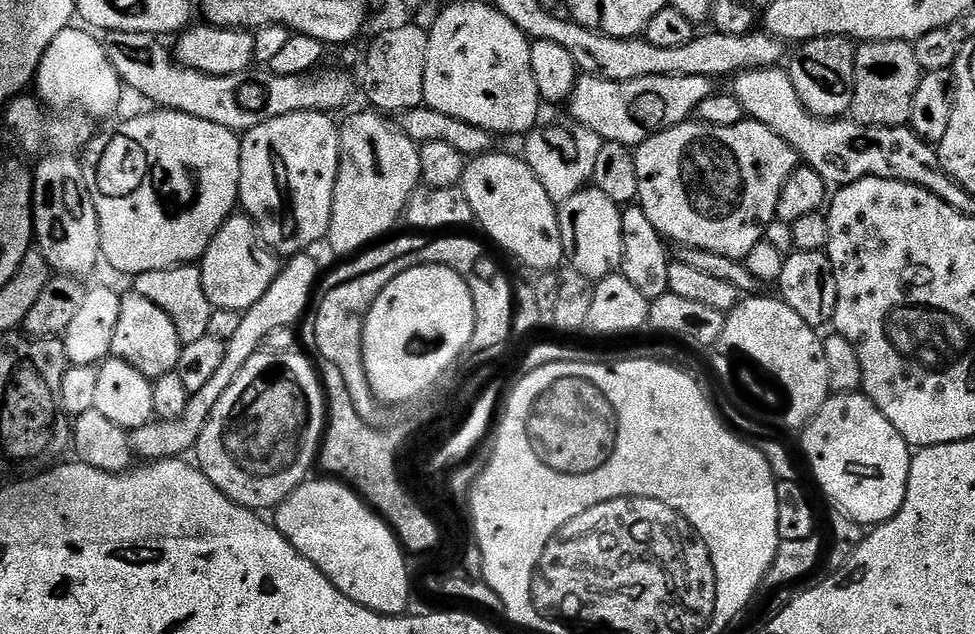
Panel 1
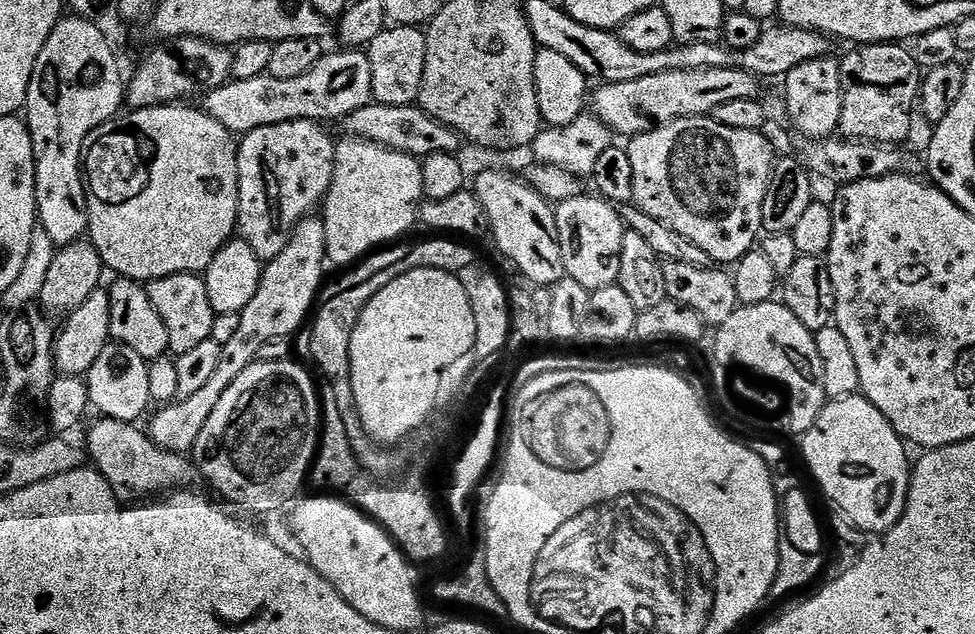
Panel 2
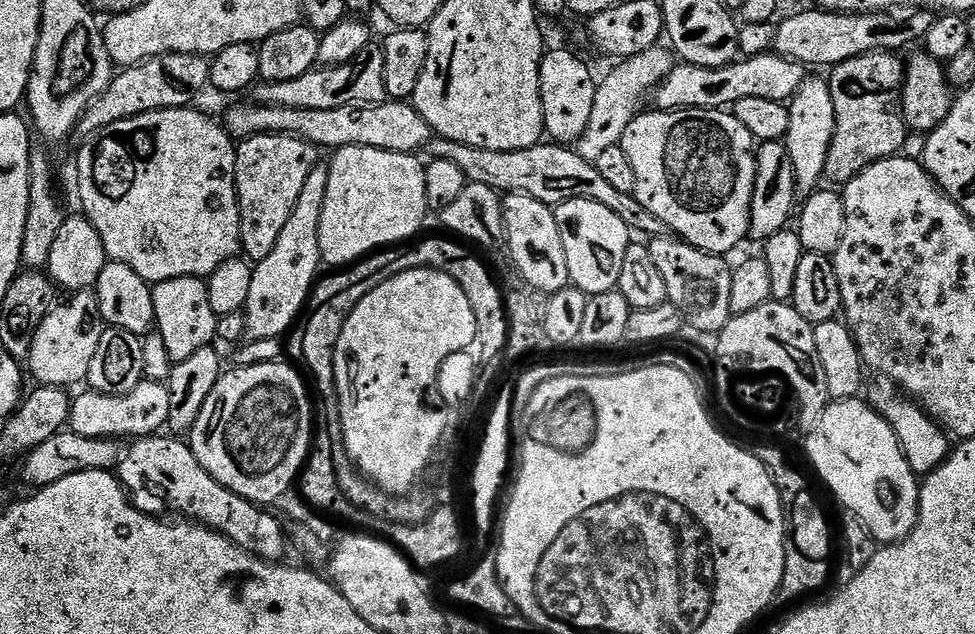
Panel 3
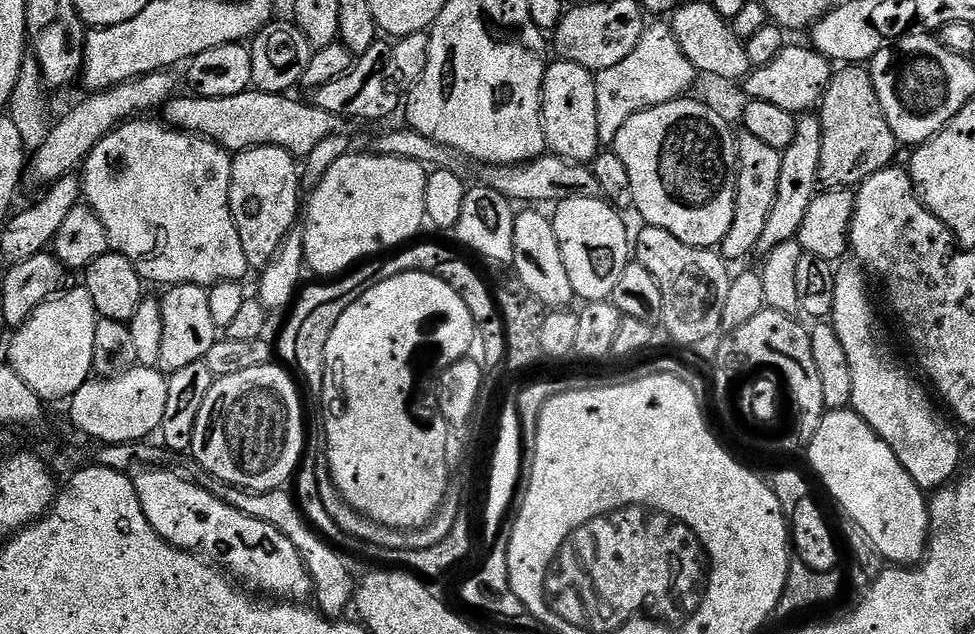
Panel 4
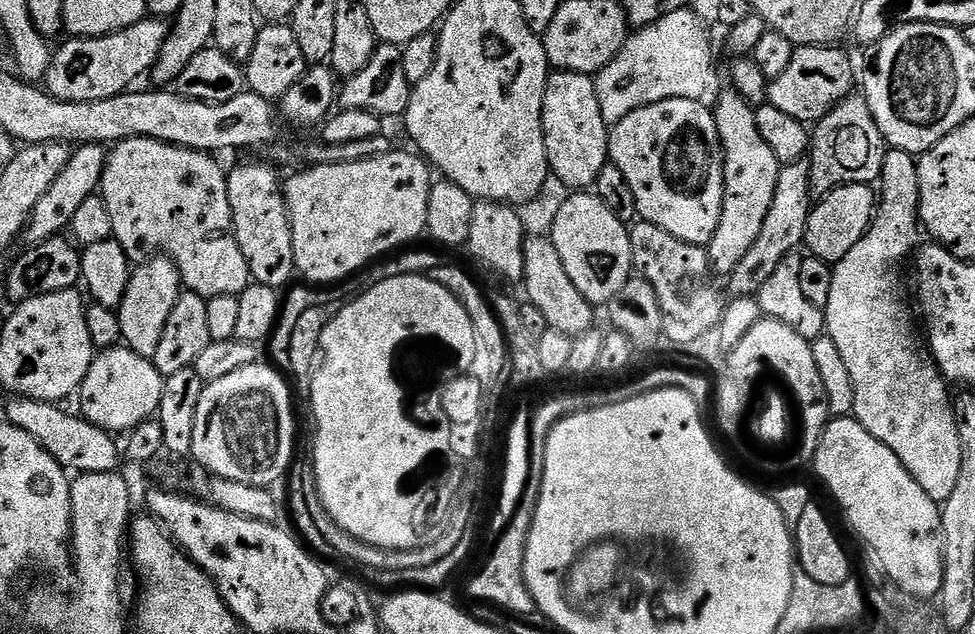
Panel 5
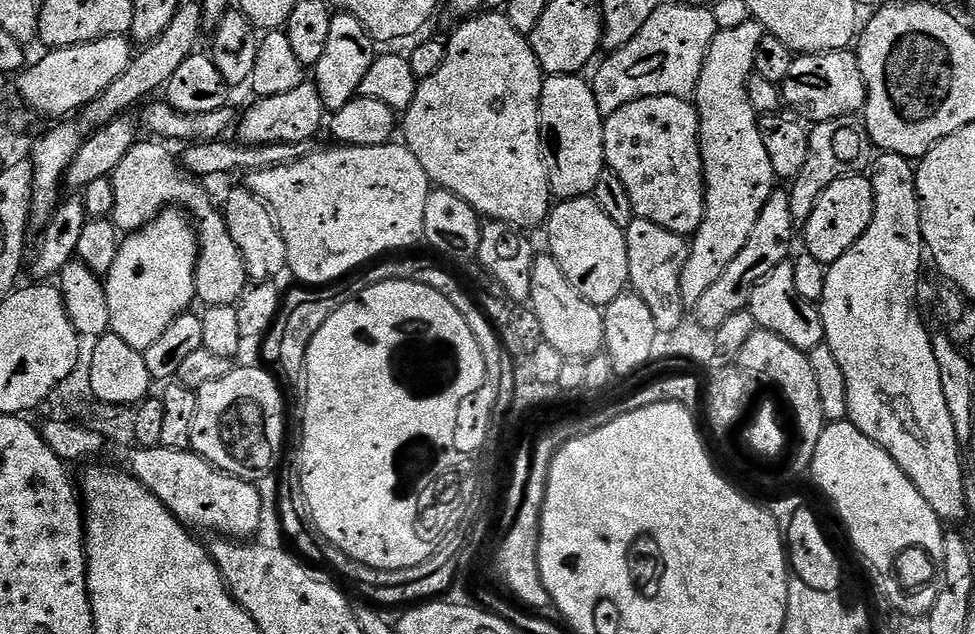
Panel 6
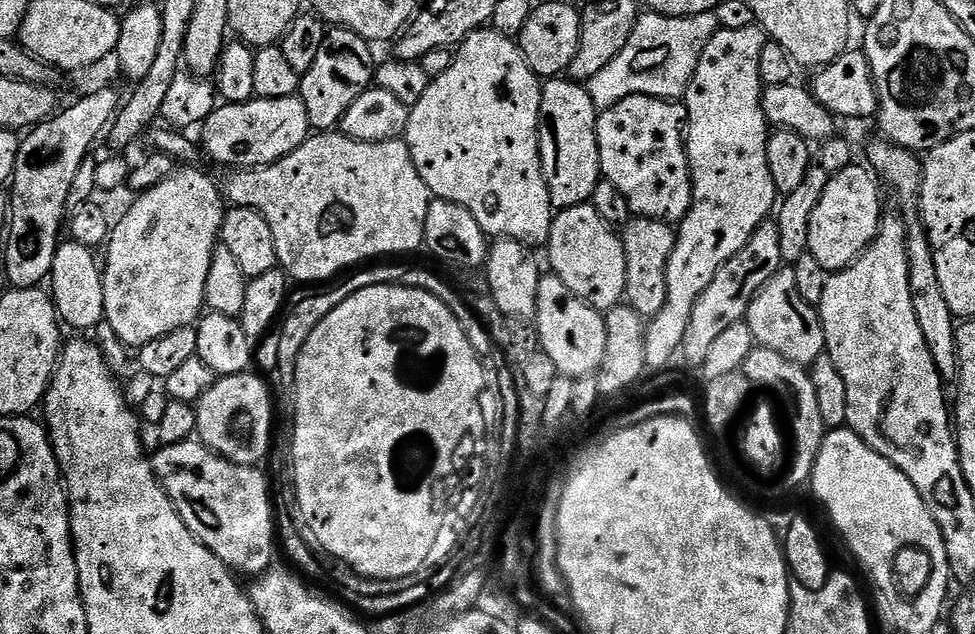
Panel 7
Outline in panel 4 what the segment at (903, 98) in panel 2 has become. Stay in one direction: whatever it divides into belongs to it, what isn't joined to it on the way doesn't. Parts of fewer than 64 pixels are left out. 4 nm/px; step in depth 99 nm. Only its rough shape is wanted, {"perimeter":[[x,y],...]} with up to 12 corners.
{"perimeter":[[867,67],[824,92],[820,183],[851,189],[898,141]]}

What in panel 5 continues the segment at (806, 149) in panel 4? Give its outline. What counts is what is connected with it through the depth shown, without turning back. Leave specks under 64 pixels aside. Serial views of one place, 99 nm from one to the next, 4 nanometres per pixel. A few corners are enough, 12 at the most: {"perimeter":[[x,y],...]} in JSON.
{"perimeter":[[807,159],[783,165],[754,246],[726,284],[755,296],[804,244],[814,207]]}

